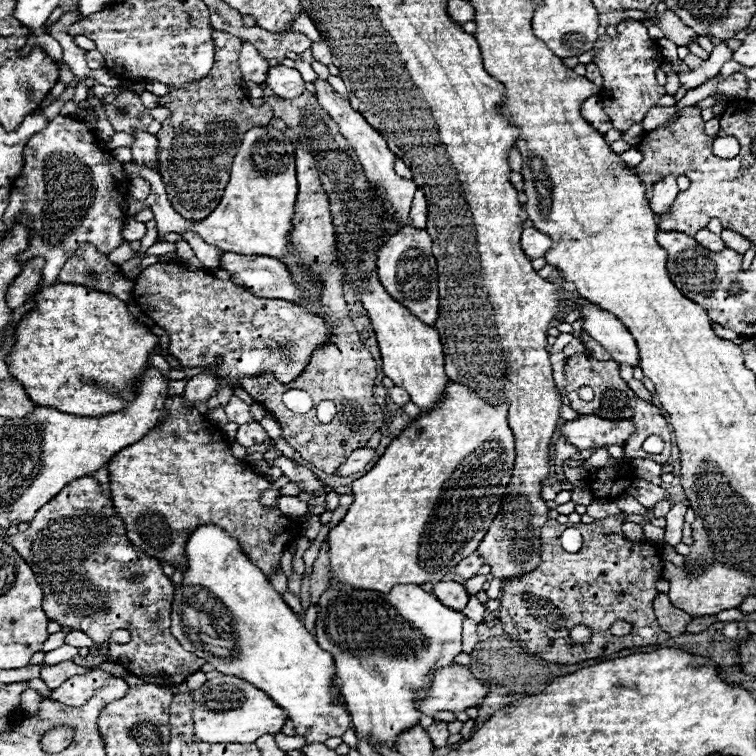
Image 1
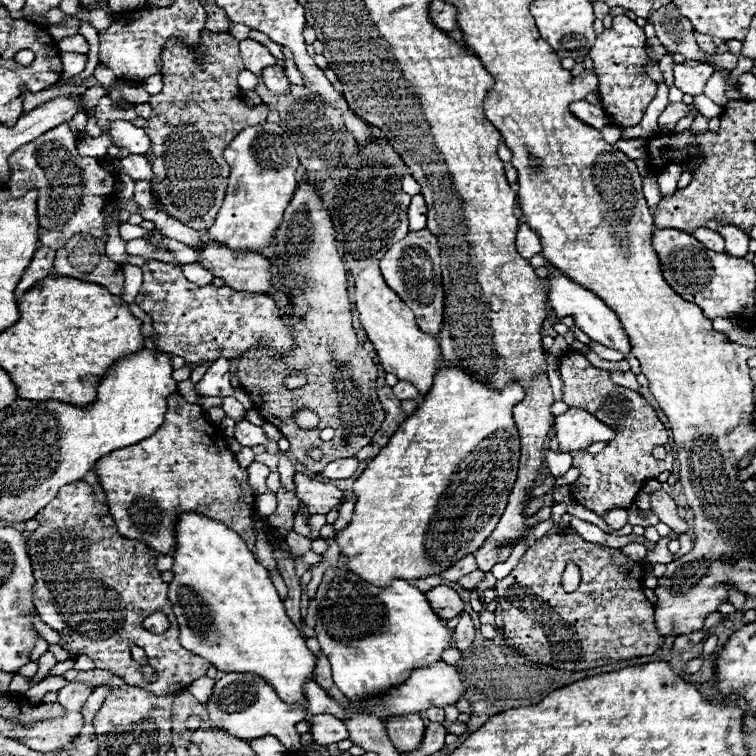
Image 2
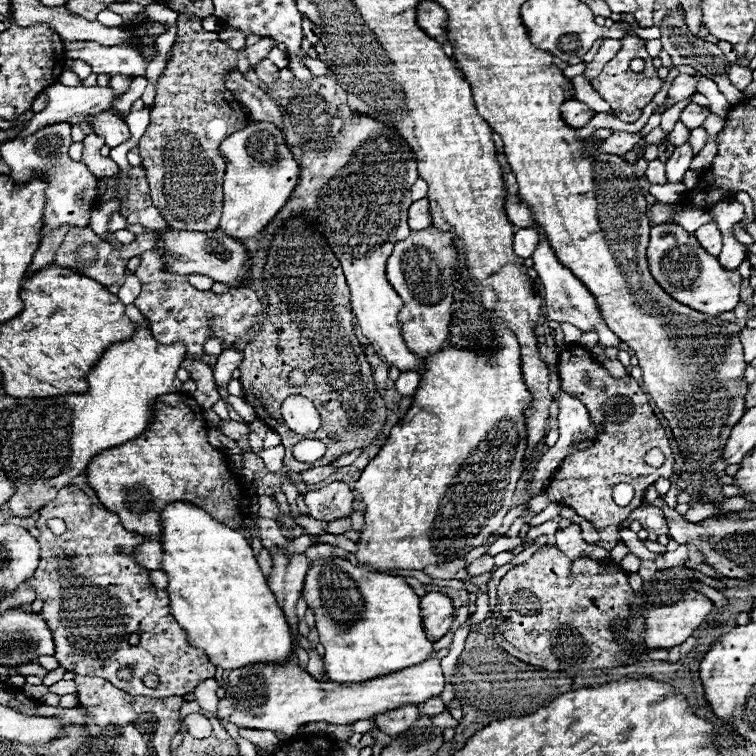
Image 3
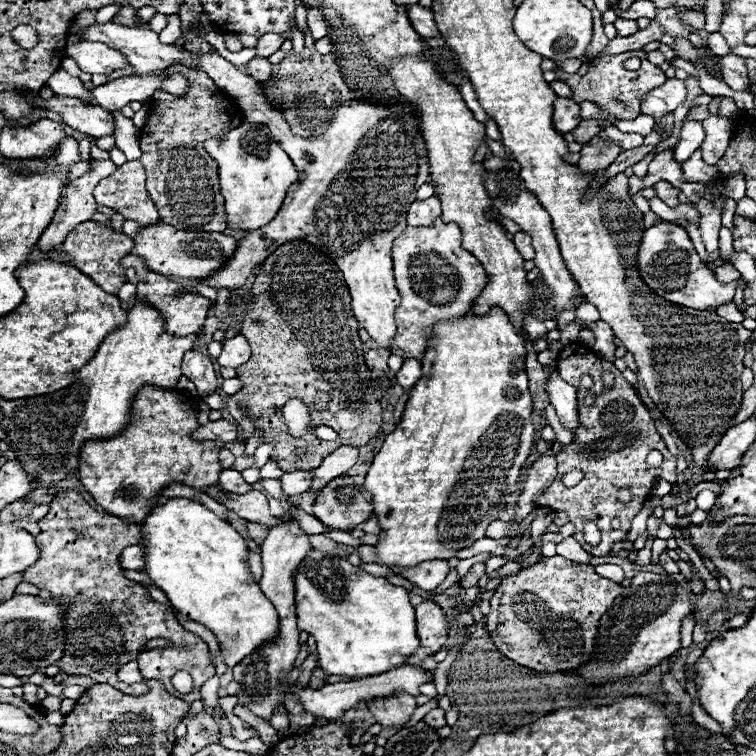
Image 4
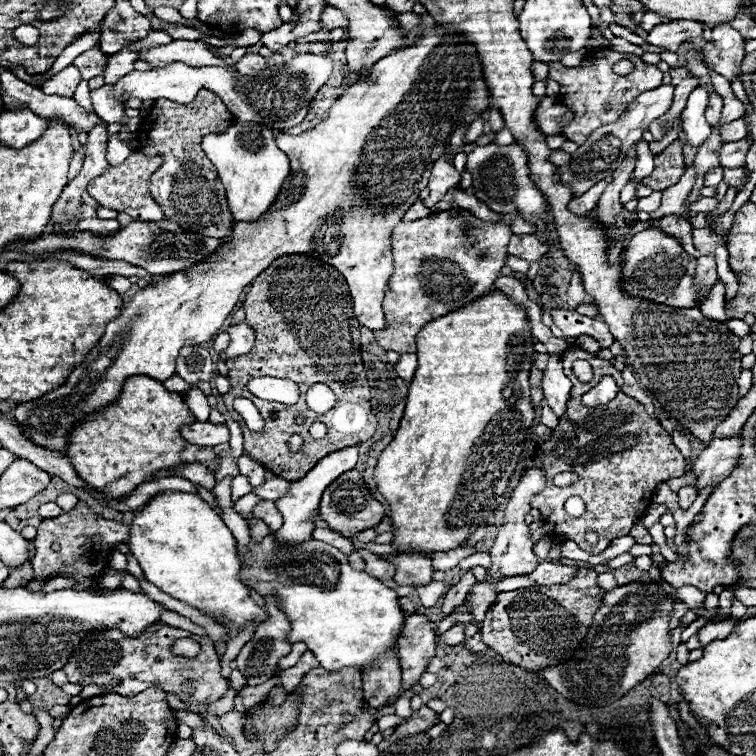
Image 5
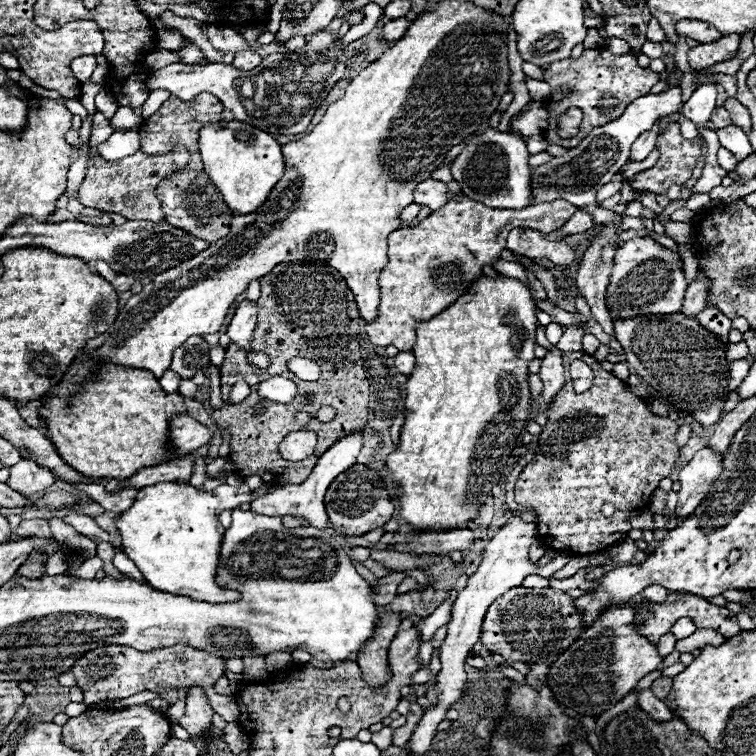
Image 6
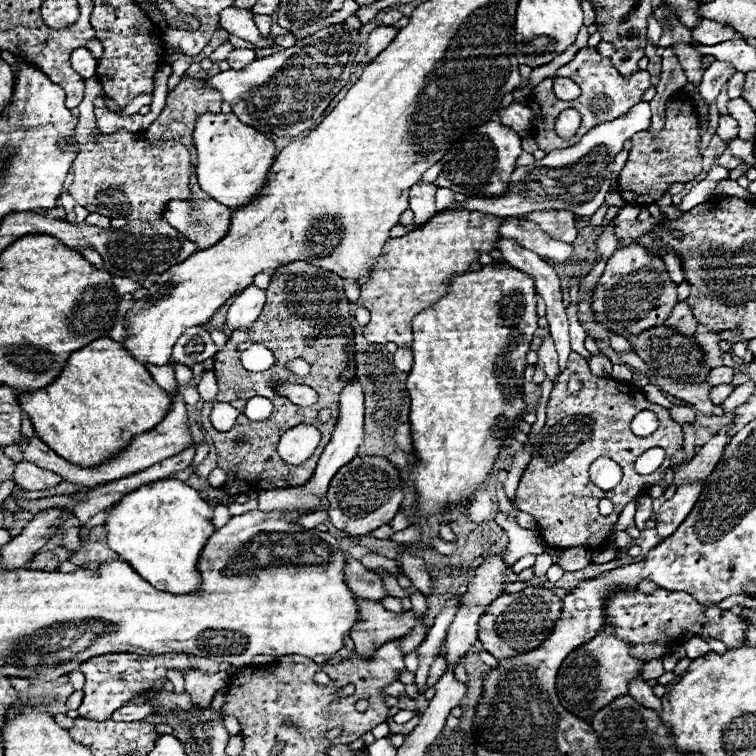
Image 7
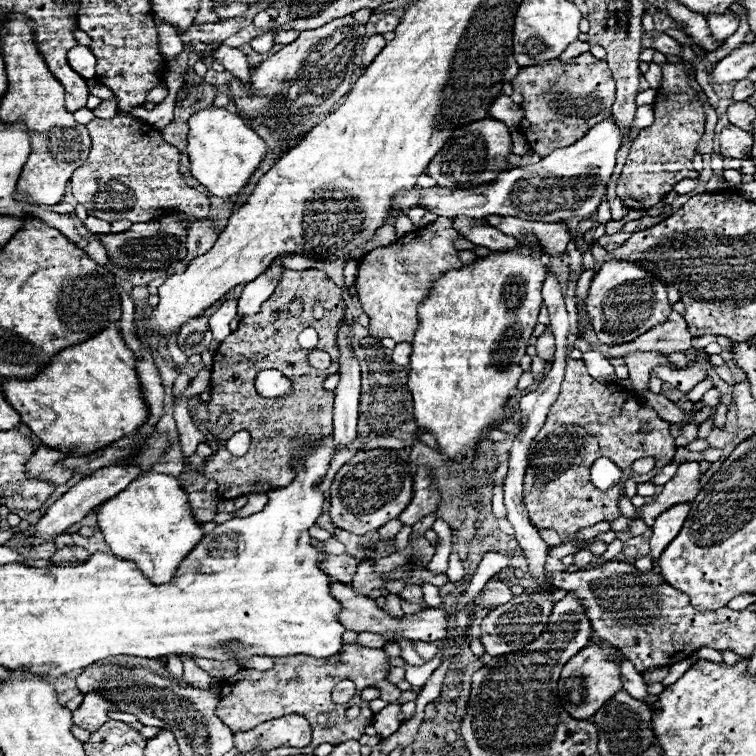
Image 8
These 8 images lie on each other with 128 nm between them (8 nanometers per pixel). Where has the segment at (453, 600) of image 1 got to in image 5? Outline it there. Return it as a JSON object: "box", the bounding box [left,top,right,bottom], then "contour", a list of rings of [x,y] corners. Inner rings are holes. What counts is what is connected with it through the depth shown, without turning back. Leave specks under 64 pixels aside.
{"box":[398,614,438,690],"contour":[[[410,614],[408,628],[404,628],[404,636],[400,636],[400,648],[398,648],[404,690],[408,690],[420,680],[430,658],[434,658],[436,654],[436,646],[438,636],[428,616]]]}

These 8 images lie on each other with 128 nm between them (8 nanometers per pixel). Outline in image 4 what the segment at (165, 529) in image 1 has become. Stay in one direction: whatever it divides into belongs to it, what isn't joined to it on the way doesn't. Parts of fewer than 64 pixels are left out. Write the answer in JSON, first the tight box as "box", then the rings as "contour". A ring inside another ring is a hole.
{"box":[78,388,224,524],"contour":[[[142,388],[136,394],[136,406],[132,406],[132,424],[120,436],[116,436],[116,440],[92,440],[92,444],[84,446],[84,452],[80,452],[78,476],[84,488],[108,514],[114,514],[130,524],[142,524],[152,512],[152,508],[158,504],[158,496],[162,494],[162,490],[174,482],[188,484],[200,492],[206,492],[210,486],[216,486],[222,492],[218,484],[218,476],[224,470],[218,462],[220,448],[212,442],[196,442],[190,436],[200,426],[192,402],[192,396],[186,396],[182,392],[178,394],[176,390]]]}

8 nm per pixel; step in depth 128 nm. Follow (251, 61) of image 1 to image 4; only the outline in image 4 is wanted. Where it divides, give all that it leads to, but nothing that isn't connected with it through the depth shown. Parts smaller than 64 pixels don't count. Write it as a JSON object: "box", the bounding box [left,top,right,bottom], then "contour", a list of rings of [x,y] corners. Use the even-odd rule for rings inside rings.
{"box":[256,34,284,58],"contour":[[[264,34],[264,36],[260,36],[258,38],[258,44],[256,44],[256,56],[268,58],[276,50],[280,50],[282,42],[284,42],[284,38],[282,36],[276,36],[276,34]]]}

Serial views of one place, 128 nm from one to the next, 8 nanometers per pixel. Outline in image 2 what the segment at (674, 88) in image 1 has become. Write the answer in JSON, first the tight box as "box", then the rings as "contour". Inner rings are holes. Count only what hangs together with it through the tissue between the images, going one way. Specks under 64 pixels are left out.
{"box":[658,54,674,88],"contour":[[[666,54],[658,64],[660,64],[660,70],[662,70],[662,74],[664,74],[666,86],[672,88],[672,86],[674,86],[674,76],[672,76],[672,64],[674,64],[674,60],[672,60],[672,56]]]}

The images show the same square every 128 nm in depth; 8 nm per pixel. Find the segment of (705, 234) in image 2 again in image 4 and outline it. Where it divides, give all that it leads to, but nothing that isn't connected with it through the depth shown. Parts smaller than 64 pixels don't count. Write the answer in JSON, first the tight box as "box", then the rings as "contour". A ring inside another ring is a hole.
{"box":[696,198,722,260],"contour":[[[704,198],[696,206],[700,210],[700,232],[702,232],[702,242],[706,246],[706,252],[712,260],[720,258],[720,250],[718,250],[718,232],[722,228],[720,210],[716,208],[714,202]]]}

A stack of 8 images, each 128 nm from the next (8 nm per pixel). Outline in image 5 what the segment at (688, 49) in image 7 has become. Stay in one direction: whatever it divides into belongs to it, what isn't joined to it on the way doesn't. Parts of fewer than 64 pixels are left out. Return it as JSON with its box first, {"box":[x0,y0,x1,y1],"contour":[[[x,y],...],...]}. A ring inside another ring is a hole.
{"box":[702,24,744,80],"contour":[[[718,24],[712,28],[712,42],[702,46],[706,54],[706,62],[728,80],[736,80],[742,72],[744,38],[730,28],[730,24]]]}

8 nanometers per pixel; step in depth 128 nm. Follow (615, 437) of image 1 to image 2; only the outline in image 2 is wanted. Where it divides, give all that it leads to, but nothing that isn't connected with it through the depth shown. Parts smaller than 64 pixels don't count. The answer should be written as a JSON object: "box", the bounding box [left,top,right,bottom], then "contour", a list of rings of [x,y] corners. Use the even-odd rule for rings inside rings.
{"box":[554,408,616,452],"contour":[[[570,408],[566,414],[556,416],[554,428],[560,442],[558,452],[586,450],[594,442],[610,442],[616,436],[610,426],[582,408]]]}

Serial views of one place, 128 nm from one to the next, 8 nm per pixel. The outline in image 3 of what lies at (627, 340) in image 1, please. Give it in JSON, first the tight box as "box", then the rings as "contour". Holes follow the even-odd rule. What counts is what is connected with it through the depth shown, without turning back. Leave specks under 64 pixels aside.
{"box":[532,234,622,348],"contour":[[[540,234],[540,244],[538,244],[538,250],[534,252],[532,258],[534,258],[534,270],[538,272],[538,278],[544,284],[544,292],[546,292],[544,304],[546,304],[548,320],[570,322],[570,324],[578,326],[582,332],[596,332],[602,346],[606,346],[606,348],[616,346],[618,348],[622,344],[622,340],[606,326],[606,322],[600,314],[600,308],[596,304],[596,298],[588,292],[588,288],[584,288],[584,284],[580,284],[580,280],[576,280],[576,276],[572,276],[572,272],[568,272],[568,268],[564,268],[556,260],[556,256],[554,256],[544,234]]]}

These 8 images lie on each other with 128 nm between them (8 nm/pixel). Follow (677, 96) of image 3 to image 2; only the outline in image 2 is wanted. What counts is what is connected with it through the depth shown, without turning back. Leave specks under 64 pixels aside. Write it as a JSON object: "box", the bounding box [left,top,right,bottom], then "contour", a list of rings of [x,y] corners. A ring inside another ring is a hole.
{"box":[674,64,714,96],"contour":[[[674,64],[674,86],[680,88],[684,94],[698,96],[704,92],[704,86],[708,78],[712,76],[714,66],[712,64],[698,64],[698,66],[688,66],[688,64]]]}

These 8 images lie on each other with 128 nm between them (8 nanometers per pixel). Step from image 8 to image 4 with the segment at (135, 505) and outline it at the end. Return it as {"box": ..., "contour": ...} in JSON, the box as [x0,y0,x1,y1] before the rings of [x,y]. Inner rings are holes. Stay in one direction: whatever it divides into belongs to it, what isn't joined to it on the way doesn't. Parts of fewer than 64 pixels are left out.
{"box":[142,470,314,668],"contour":[[[296,470],[296,472],[286,472],[284,476],[280,476],[280,480],[282,480],[284,494],[294,496],[306,492],[312,486],[314,474],[310,470]],[[172,498],[172,500],[168,500],[168,502],[156,506],[156,508],[152,510],[152,516],[148,516],[148,520],[142,524],[142,544],[144,544],[144,548],[146,548],[146,572],[150,574],[150,578],[152,578],[152,580],[156,582],[156,586],[168,596],[170,604],[172,604],[180,614],[184,614],[184,616],[186,616],[188,620],[192,620],[192,622],[202,624],[204,628],[208,628],[208,630],[216,636],[216,640],[218,640],[218,644],[220,644],[220,652],[222,652],[222,656],[224,656],[224,662],[226,662],[230,668],[234,668],[236,664],[240,664],[246,656],[250,656],[252,652],[256,652],[260,646],[264,646],[264,644],[268,644],[268,642],[276,640],[278,630],[280,630],[280,618],[278,618],[276,608],[274,608],[272,602],[262,594],[260,584],[254,580],[254,576],[252,576],[252,572],[250,572],[246,540],[244,540],[228,522],[219,518],[214,512],[210,512],[204,504],[198,504],[198,502],[188,500],[188,498]]]}

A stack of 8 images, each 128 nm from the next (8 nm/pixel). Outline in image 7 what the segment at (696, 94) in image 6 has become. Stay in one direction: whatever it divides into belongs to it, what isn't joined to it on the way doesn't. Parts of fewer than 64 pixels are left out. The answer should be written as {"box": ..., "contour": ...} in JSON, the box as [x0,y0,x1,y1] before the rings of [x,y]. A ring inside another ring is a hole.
{"box":[698,62,734,106],"contour":[[[712,62],[706,70],[704,70],[704,78],[700,82],[698,94],[700,98],[710,106],[712,102],[716,102],[718,92],[722,90],[722,86],[728,82],[728,78],[734,74],[734,66],[728,62]]]}

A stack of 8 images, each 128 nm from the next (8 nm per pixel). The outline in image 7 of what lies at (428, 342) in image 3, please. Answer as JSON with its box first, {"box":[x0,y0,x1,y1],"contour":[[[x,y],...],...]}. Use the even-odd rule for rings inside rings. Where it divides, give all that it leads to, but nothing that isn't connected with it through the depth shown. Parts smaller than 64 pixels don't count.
{"box":[356,208,578,346],"contour":[[[464,208],[442,210],[406,236],[390,238],[384,246],[384,254],[370,272],[370,280],[360,286],[362,294],[356,304],[370,310],[364,338],[372,344],[394,342],[398,346],[410,346],[412,318],[440,302],[450,290],[450,280],[470,272],[470,264],[478,260],[480,254],[496,250],[496,240],[500,240],[498,230],[504,220],[506,218]],[[538,210],[538,212],[530,212],[526,216],[516,216],[516,218],[536,222],[554,240],[572,244],[578,234],[576,226],[574,226],[574,214],[566,212],[566,210]]]}

